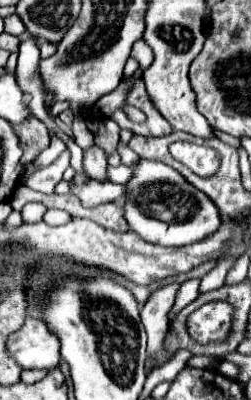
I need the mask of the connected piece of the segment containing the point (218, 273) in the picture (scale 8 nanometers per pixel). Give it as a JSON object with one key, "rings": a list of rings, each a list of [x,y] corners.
{"rings":[[[224,258],[224,260],[220,260],[218,266],[216,266],[210,274],[206,274],[206,276],[202,278],[202,282],[200,282],[200,294],[206,294],[206,292],[210,292],[210,290],[216,290],[216,288],[224,286],[226,272],[228,272],[228,268],[230,268],[232,264],[234,264],[234,258]]]}

